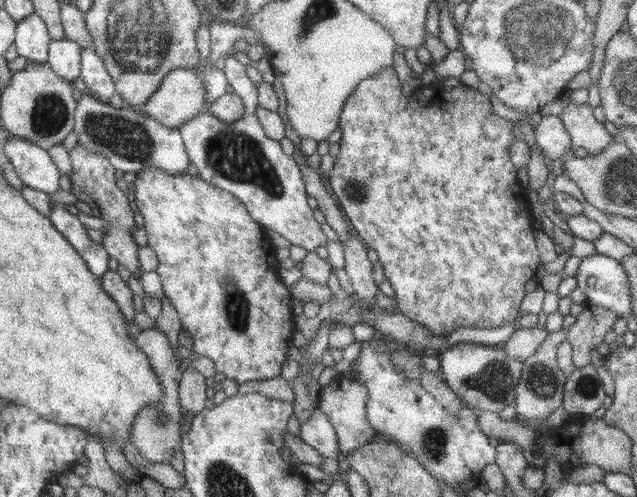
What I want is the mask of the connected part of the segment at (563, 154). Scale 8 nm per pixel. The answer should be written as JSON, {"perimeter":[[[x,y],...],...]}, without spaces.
{"perimeter":[[[555,115],[542,116],[541,122],[533,128],[533,135],[550,163],[561,160],[562,174],[564,174],[564,162],[571,156],[570,153],[567,155],[567,151],[572,140],[560,117]]]}

